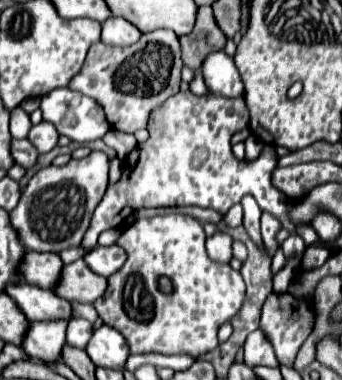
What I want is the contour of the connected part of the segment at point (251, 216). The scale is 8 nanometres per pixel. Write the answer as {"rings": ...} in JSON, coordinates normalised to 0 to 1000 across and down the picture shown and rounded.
{"rings":[[[713,521],[713,532],[702,532],[713,547],[713,600],[725,605],[725,616],[737,621],[737,632],[772,653],[766,626],[760,626],[760,568],[766,553],[754,542],[754,532],[743,521]]]}

